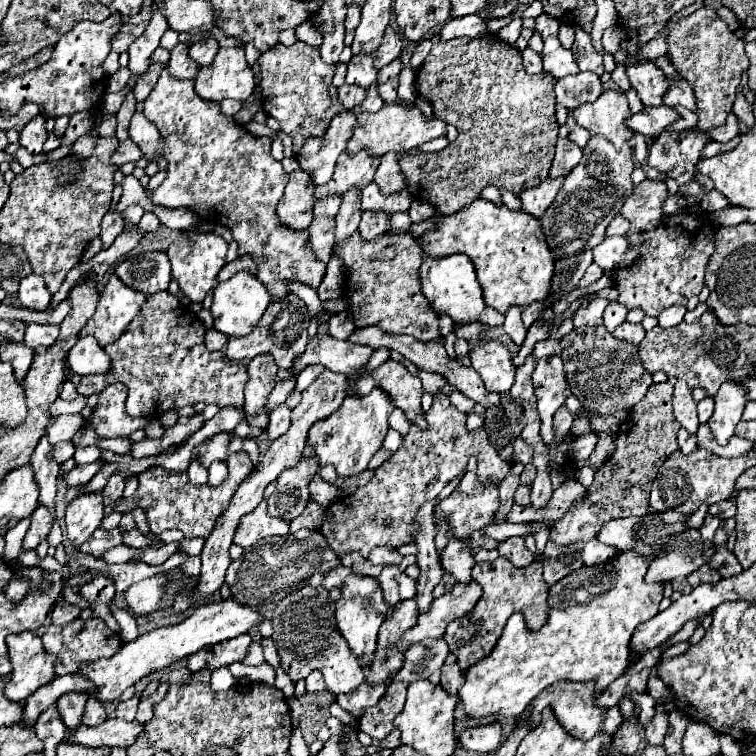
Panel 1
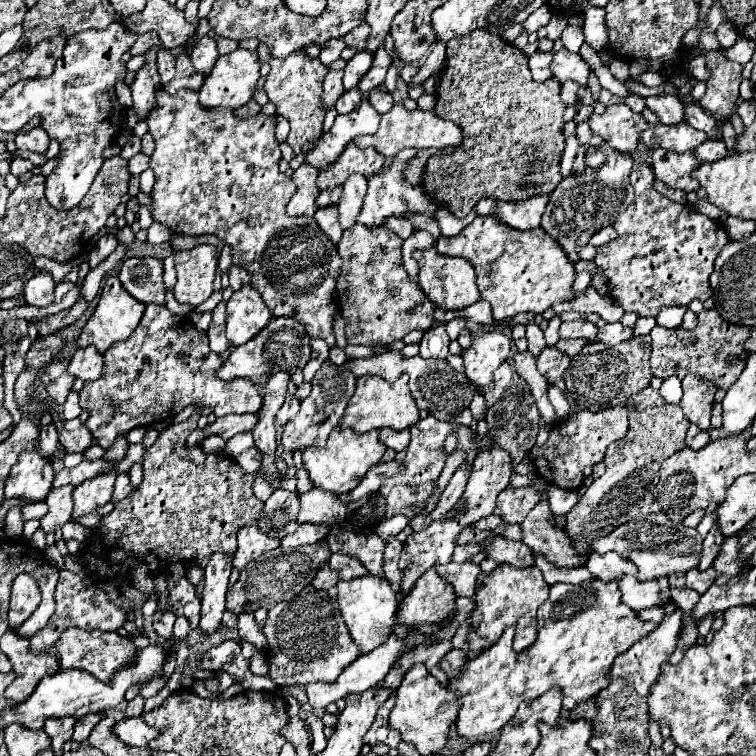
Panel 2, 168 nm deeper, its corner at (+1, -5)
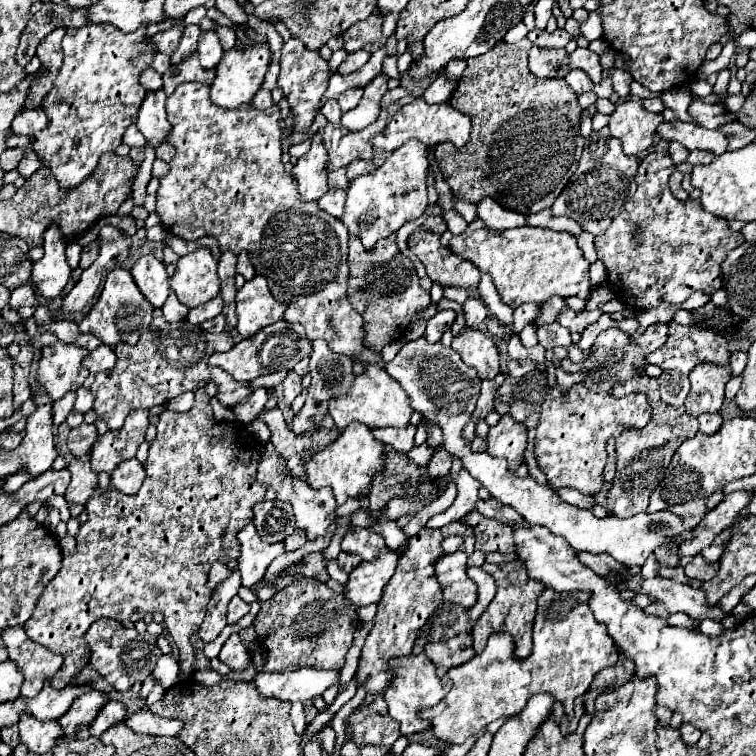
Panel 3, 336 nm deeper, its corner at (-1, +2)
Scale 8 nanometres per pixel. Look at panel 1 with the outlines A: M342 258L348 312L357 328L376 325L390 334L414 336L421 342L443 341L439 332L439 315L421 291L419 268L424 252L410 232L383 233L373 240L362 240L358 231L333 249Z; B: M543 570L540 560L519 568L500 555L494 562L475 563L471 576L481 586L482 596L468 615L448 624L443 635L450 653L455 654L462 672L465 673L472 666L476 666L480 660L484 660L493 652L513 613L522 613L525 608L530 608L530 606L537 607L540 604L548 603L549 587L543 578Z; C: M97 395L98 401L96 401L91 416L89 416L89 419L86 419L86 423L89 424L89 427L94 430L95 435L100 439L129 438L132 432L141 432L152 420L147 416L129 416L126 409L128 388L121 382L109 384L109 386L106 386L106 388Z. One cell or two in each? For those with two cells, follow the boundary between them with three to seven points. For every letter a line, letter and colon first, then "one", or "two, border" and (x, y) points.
A: one
B: one
C: one

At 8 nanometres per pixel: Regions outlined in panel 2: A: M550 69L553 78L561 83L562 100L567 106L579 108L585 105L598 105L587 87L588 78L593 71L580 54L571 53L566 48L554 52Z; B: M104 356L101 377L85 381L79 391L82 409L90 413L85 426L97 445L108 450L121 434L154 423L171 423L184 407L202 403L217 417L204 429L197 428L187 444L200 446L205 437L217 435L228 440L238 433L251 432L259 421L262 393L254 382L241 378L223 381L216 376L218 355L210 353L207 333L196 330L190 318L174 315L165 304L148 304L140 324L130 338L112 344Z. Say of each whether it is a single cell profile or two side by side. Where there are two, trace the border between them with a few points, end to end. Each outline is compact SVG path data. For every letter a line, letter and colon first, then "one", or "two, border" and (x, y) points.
A: two, border (561, 83), (571, 79), (586, 86)
B: two, border (257, 412), (230, 413), (217, 418)

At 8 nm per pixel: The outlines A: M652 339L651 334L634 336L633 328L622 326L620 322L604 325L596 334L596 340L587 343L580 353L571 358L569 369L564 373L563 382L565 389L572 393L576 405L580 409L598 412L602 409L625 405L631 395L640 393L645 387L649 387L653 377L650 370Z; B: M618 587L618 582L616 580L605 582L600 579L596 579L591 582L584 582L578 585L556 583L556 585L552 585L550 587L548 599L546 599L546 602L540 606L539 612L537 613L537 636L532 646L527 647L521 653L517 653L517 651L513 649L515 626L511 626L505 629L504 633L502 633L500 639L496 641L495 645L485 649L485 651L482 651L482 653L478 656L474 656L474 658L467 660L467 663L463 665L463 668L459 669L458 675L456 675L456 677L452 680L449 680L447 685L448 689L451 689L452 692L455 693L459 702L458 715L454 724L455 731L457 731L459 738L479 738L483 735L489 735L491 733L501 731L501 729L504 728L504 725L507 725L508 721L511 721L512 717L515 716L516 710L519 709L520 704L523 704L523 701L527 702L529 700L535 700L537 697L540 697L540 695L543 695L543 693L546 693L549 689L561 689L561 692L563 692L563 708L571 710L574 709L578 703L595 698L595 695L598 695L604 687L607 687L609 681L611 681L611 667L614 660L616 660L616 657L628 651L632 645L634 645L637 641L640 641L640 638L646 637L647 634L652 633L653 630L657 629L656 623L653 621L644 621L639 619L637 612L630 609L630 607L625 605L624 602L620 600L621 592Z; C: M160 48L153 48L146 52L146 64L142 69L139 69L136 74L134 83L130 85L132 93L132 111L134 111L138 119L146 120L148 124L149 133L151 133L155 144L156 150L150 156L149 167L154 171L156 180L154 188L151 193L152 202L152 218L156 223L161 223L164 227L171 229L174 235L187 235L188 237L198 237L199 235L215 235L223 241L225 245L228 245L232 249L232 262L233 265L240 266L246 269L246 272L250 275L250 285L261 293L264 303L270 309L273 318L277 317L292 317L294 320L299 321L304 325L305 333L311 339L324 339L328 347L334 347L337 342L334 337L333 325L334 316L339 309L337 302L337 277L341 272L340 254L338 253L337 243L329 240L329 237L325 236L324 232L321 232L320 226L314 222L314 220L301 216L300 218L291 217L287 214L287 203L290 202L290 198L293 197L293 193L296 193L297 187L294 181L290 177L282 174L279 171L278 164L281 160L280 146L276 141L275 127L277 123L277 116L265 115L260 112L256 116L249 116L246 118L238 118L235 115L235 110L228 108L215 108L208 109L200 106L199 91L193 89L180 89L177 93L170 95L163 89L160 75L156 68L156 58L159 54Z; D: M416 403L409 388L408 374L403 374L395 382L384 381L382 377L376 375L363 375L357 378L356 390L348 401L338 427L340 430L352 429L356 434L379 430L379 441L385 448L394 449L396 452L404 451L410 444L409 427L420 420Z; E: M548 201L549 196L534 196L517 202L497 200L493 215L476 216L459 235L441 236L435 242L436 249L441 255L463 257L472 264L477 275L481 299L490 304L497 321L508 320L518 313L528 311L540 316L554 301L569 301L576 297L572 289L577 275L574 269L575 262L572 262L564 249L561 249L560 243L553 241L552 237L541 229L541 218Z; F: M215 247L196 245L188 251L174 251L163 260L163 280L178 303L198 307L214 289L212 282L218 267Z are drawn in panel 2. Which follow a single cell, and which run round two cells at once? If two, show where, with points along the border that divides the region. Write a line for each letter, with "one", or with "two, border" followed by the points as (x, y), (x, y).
A: two, border (633, 336), (612, 345), (594, 340)
B: one
C: two, border (162, 88), (155, 93), (156, 105), (147, 114), (145, 119)
D: two, border (408, 429), (401, 428), (396, 430), (384, 427), (379, 430)
E: two, border (493, 215), (500, 222), (519, 230), (540, 227)
F: two, border (173, 255), (176, 280), (170, 289)

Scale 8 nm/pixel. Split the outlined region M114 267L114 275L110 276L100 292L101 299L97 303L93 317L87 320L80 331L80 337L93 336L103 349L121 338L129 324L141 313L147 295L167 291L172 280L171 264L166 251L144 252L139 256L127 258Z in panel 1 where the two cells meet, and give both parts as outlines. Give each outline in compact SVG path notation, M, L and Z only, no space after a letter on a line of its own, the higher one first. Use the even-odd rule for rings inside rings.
M166 251L144 252L114 267L114 275L123 284L146 295L167 291L172 280L171 264Z
M116 275L110 276L100 293L101 299L99 303L97 303L95 313L93 317L84 324L80 331L80 337L93 336L97 339L98 344L105 349L105 346L117 342L117 339L121 338L121 335L123 335L133 319L141 313L145 301L147 301L147 295L142 294L142 292L137 292L137 290L133 290L133 288L129 288L129 286L123 284Z

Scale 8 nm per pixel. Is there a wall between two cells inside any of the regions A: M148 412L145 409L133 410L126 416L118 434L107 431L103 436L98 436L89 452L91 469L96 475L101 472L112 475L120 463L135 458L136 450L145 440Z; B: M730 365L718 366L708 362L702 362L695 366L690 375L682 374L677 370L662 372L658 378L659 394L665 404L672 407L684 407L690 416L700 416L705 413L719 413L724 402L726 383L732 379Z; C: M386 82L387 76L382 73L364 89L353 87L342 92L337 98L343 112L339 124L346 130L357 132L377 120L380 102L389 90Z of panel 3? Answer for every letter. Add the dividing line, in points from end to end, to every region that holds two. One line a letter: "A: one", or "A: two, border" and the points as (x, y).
A: one
B: two, border (688, 375), (690, 387), (683, 401), (683, 406)
C: two, border (363, 89), (357, 104), (343, 112)

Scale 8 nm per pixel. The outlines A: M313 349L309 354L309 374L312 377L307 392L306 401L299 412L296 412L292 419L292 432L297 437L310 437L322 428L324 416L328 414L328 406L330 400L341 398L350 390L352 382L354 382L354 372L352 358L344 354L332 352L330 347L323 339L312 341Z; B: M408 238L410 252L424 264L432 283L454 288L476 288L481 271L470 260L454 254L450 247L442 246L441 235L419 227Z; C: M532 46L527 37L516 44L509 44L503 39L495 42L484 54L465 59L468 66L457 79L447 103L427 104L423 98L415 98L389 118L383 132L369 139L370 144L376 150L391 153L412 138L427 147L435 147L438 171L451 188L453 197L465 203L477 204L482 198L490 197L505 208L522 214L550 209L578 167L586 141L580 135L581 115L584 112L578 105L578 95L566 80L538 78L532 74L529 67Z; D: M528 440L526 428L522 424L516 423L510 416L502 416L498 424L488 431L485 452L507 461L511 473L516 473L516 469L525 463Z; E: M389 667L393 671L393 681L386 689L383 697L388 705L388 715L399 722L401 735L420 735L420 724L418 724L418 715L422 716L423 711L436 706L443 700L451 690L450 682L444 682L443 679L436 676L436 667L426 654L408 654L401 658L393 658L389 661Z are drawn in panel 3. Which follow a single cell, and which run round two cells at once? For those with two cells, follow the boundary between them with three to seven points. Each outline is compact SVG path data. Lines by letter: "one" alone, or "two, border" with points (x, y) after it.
A: one
B: one
C: two, border (447, 102), (470, 119), (469, 138), (461, 146), (444, 140), (435, 147)
D: one
E: one

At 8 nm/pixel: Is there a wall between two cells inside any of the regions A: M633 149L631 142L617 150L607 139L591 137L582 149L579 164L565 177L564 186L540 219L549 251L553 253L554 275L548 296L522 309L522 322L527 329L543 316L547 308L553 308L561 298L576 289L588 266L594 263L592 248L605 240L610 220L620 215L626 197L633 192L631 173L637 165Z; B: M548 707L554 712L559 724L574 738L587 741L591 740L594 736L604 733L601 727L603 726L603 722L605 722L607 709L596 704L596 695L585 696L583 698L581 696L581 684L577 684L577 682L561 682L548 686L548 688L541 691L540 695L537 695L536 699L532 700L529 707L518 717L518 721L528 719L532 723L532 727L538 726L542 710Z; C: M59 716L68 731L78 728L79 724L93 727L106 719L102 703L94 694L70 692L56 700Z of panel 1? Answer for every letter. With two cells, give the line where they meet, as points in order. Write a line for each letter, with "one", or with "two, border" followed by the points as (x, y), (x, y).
A: one
B: one
C: two, border (89, 694), (83, 706), (82, 722)

